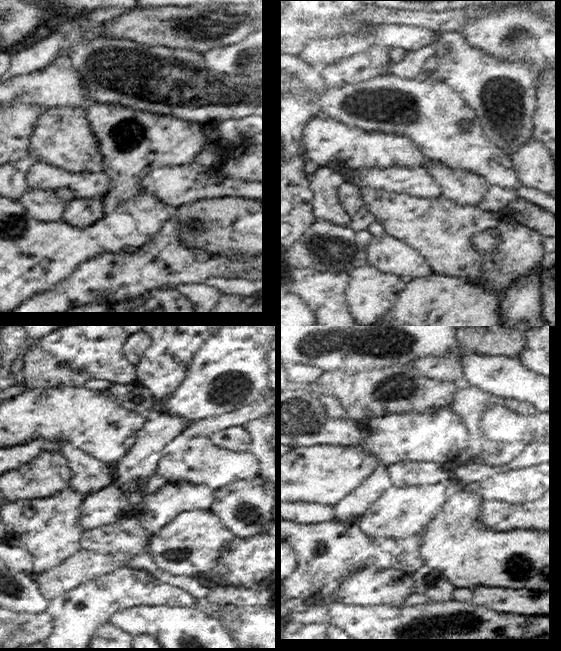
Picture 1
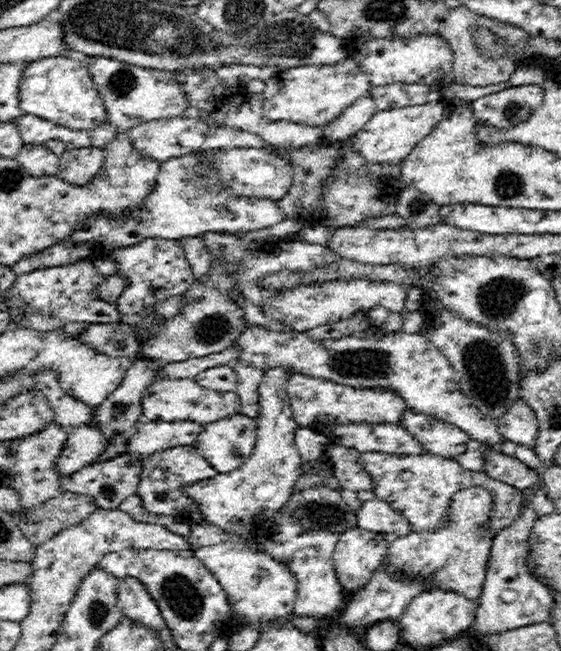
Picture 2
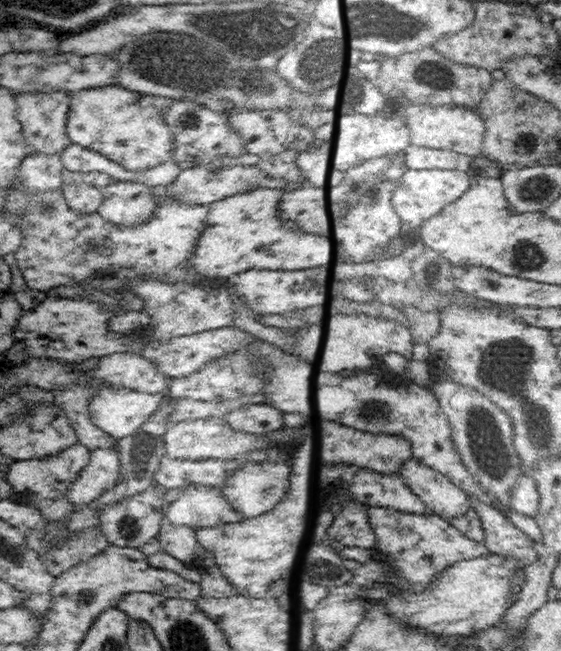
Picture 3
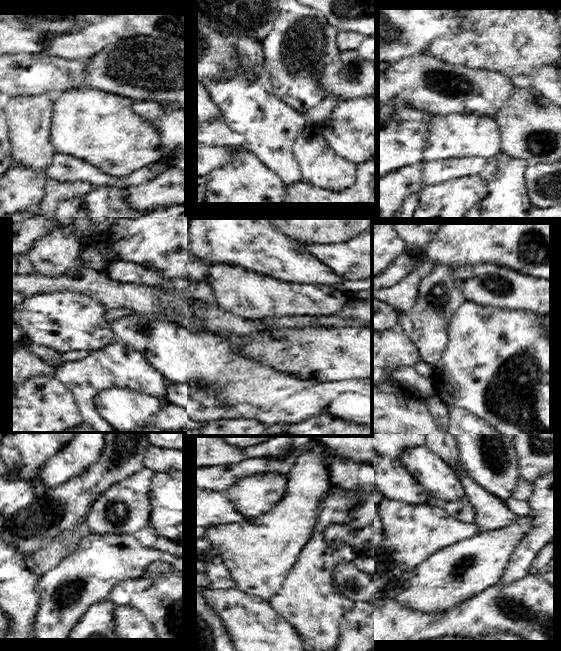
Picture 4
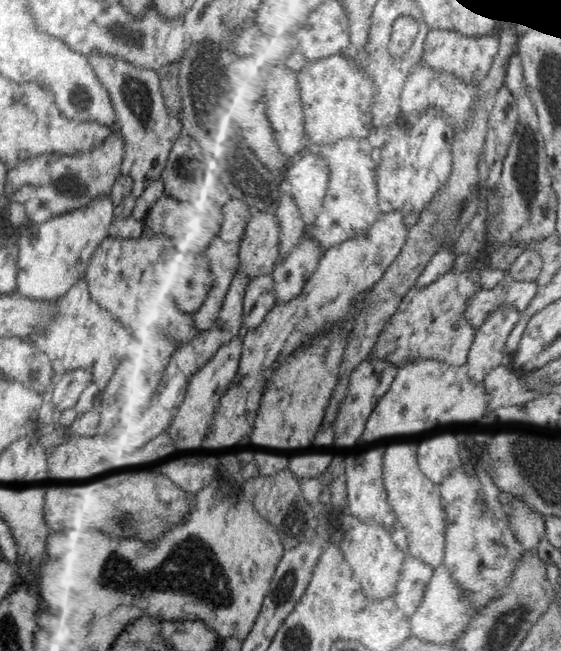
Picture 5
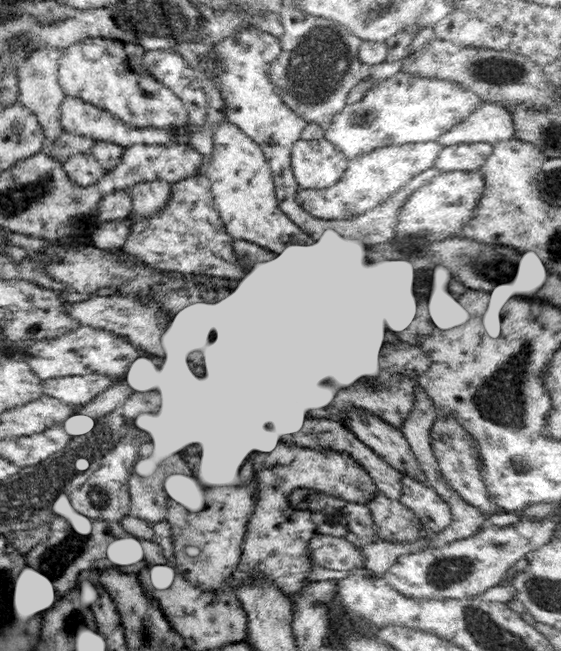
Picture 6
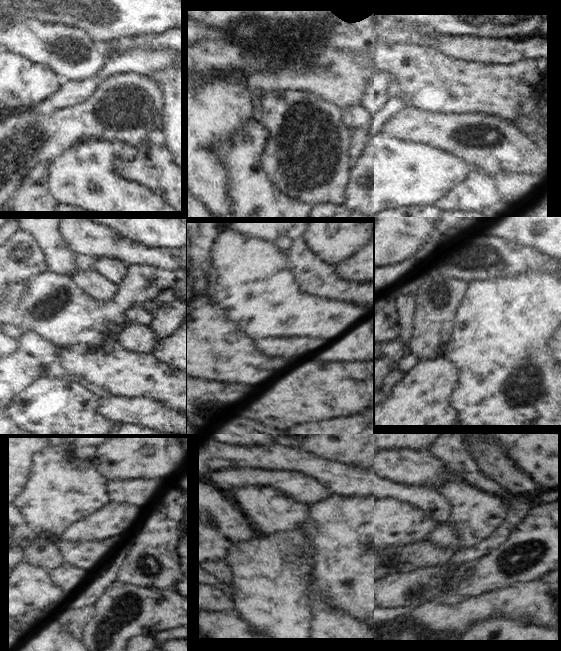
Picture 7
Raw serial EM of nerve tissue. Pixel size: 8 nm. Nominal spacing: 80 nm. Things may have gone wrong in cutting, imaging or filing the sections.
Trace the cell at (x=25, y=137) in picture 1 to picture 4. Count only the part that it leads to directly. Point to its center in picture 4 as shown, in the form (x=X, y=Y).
(x=31, y=119)

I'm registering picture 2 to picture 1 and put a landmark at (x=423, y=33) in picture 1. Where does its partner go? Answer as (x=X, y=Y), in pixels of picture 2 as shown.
(x=406, y=292)

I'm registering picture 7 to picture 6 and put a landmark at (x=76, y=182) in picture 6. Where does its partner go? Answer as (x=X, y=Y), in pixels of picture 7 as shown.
(x=92, y=293)

